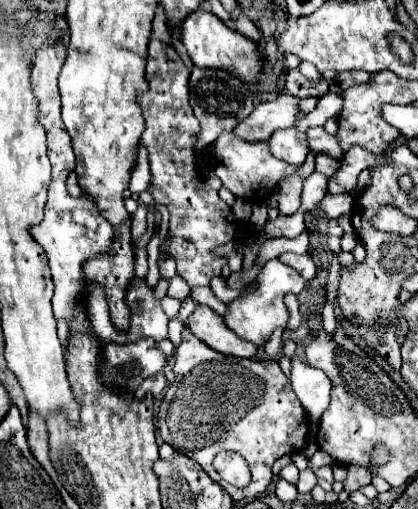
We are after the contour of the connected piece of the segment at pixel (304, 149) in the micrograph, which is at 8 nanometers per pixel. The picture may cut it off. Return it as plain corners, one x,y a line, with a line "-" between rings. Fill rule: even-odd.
286,128
286,130
274,132
270,136
268,144
270,144
272,154
278,160
284,160
294,166
300,166
310,152
310,146
306,142
306,134
302,134
298,128

